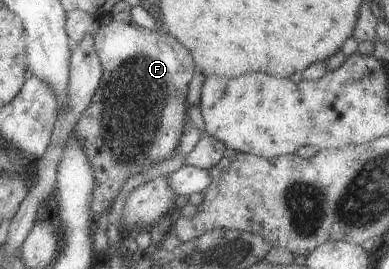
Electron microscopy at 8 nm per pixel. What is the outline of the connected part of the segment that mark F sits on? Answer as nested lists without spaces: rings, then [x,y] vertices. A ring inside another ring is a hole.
[[[111,20],[108,24],[99,24],[92,37],[102,75],[91,104],[75,123],[70,137],[80,143],[87,157],[94,176],[90,212],[94,217],[101,217],[111,207],[111,202],[127,178],[147,172],[161,160],[176,154],[185,127],[186,89],[197,70],[187,49],[161,27],[158,30],[147,30],[133,22]]]

